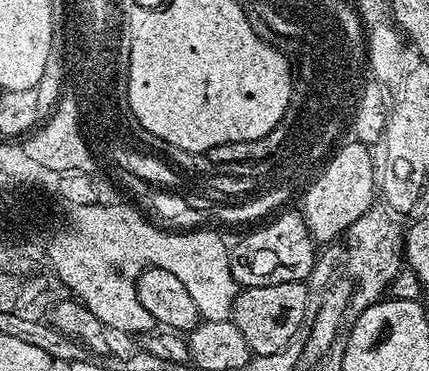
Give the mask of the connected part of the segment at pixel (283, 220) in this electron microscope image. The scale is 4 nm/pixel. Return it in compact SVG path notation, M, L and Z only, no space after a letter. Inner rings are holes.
M281 211L275 218L253 227L236 245L230 248L229 268L241 289L254 286L278 286L278 282L307 281L314 270L318 255L308 224L299 211ZM268 223L269 224L266 224ZM261 227L261 228L258 228Z

